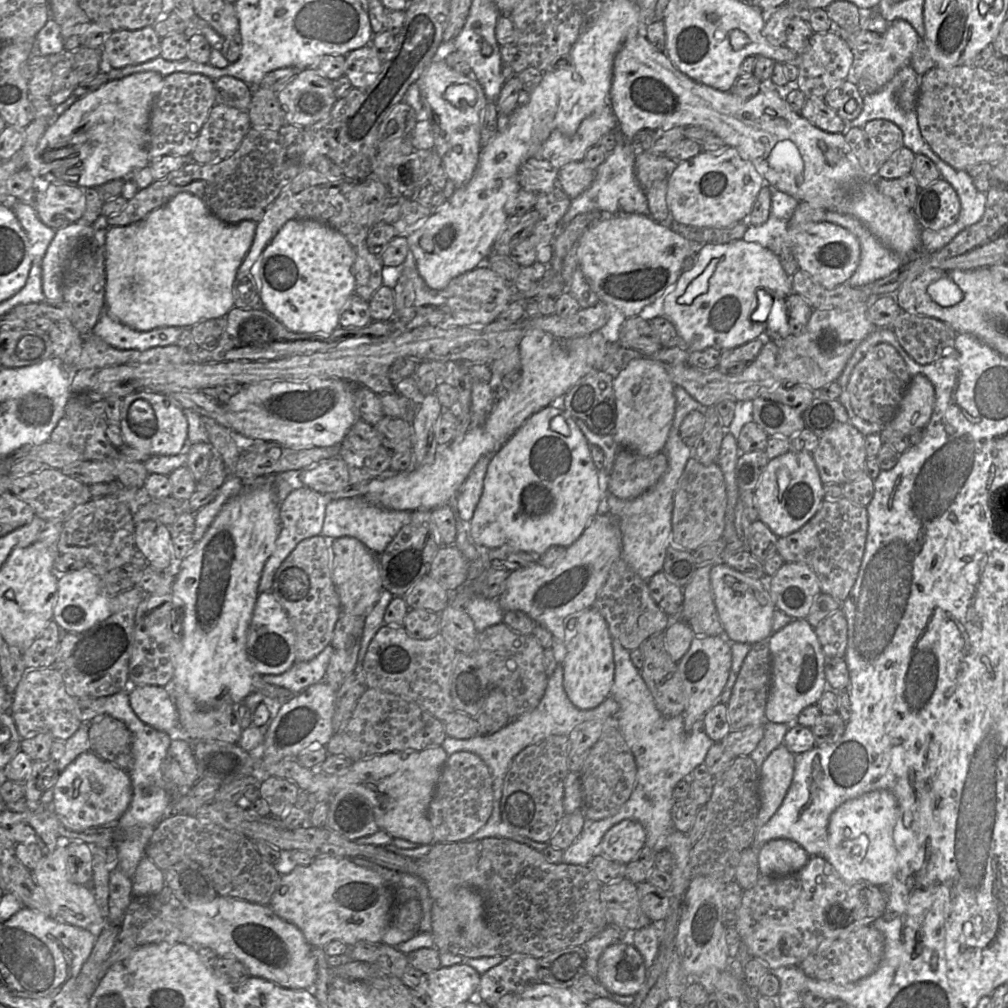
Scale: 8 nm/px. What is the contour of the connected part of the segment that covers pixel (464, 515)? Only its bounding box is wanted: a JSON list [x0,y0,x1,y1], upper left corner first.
[456,454,493,522]

